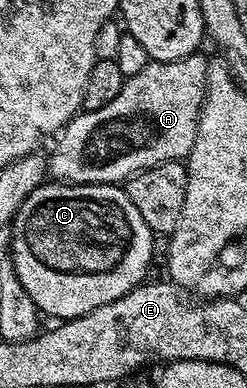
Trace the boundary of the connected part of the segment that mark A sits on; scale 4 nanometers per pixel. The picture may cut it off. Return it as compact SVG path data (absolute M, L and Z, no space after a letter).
M203 54L187 55L178 61L166 61L165 63L157 63L150 61L142 69L142 73L130 75L125 78L122 89L118 93L118 97L114 97L114 101L110 101L110 105L102 105L102 109L97 111L81 110L72 118L72 120L64 126L63 131L59 132L58 138L55 140L56 148L53 149L52 155L48 160L48 175L58 183L111 183L113 185L123 184L125 181L137 175L140 171L145 171L151 167L157 167L163 163L174 163L177 161L187 160L190 149L194 145L194 137L198 129L198 117L200 110L204 104L204 94L208 91L208 81L206 73L208 72L209 60L203 59Z

